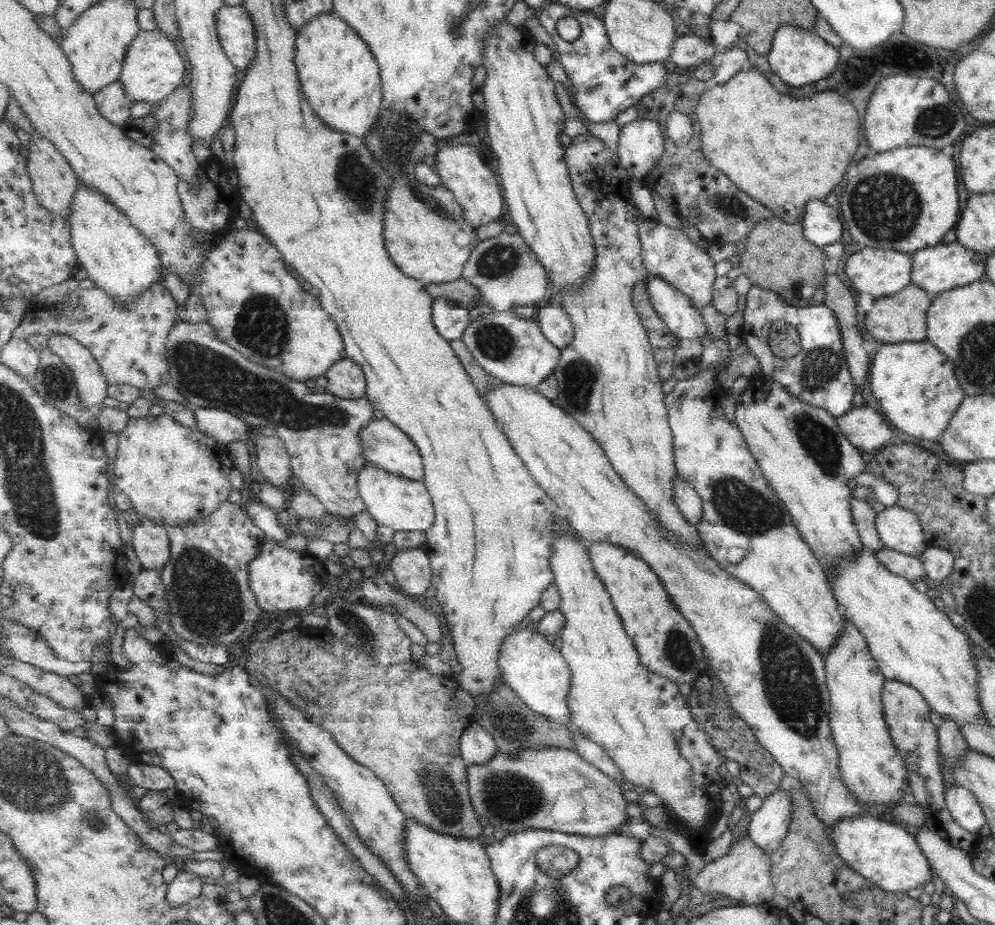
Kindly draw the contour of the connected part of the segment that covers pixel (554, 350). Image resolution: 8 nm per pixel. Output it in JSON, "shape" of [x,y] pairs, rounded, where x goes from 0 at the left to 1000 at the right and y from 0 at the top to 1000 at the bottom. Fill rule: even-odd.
{"shape":[[[515,336],[484,339],[469,355],[465,366],[489,402],[507,414],[543,417],[558,404],[566,388],[566,377],[547,361],[542,348],[523,344]]]}

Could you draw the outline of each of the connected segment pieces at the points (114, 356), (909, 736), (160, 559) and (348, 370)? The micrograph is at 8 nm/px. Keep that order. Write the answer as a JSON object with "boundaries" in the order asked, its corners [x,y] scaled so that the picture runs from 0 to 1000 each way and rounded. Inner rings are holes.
{"boundaries":[[[[158,305],[135,326],[122,329],[107,314],[81,311],[68,324],[48,336],[30,335],[14,364],[28,368],[34,361],[47,364],[68,362],[88,375],[102,391],[111,416],[132,416],[146,422],[173,414],[172,388],[168,368],[179,349],[179,326],[171,311]]],[[[901,735],[888,736],[885,748],[888,764],[888,779],[893,786],[893,792],[899,808],[910,824],[911,839],[914,845],[914,856],[917,857],[921,869],[927,874],[930,892],[946,904],[955,915],[970,919],[974,923],[982,909],[983,902],[967,895],[951,874],[949,851],[944,825],[944,798],[942,785],[935,778],[936,766],[924,746],[915,739]]],[[[147,560],[134,573],[133,587],[145,614],[162,616],[172,608],[173,585],[170,571]]],[[[352,387],[341,389],[329,404],[329,424],[347,431],[363,431],[370,422],[370,409],[364,394]]]]}

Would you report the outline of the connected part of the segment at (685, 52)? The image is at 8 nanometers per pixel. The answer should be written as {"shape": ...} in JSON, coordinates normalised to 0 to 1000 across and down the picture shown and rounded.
{"shape":[[[689,37],[679,44],[679,54],[673,64],[680,70],[694,76],[715,64],[719,57],[719,51],[713,44],[699,37]]]}

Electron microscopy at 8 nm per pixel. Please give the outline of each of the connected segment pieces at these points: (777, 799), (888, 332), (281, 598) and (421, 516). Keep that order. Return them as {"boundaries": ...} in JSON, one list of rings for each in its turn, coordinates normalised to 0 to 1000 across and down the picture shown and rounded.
{"boundaries":[[[[786,853],[768,863],[766,871],[756,879],[751,899],[770,924],[774,925],[786,912],[795,880],[795,855]]],[[[915,306],[899,319],[879,323],[877,333],[869,339],[866,355],[871,354],[872,361],[886,370],[925,369],[932,365],[932,335],[938,319],[928,311]]],[[[270,583],[265,597],[252,610],[253,640],[258,643],[260,655],[264,661],[306,663],[313,659],[316,646],[326,639],[331,623],[328,610],[310,596],[291,595],[278,588],[276,583]]],[[[369,501],[364,514],[361,515],[361,529],[370,546],[370,552],[383,569],[394,570],[399,574],[431,574],[437,569],[439,561],[437,542],[426,520],[414,519]]]]}

